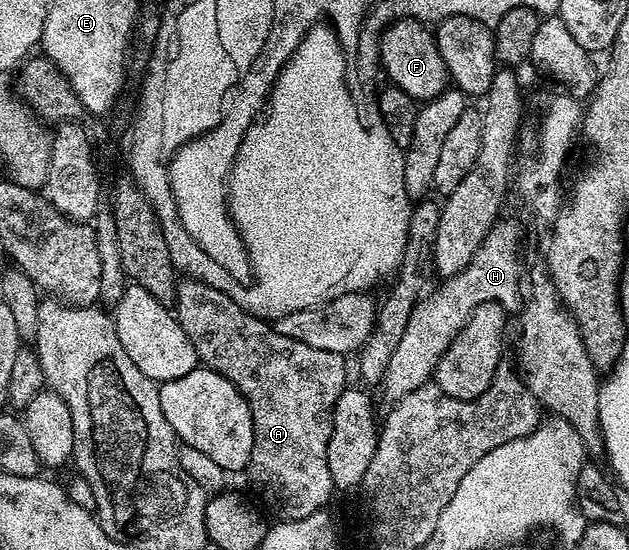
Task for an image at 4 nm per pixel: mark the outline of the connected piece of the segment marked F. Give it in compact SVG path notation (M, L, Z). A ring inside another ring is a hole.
M403 17L387 26L380 34L380 64L383 72L388 72L388 81L417 103L434 99L450 85L448 68L442 63L433 30L423 21Z

